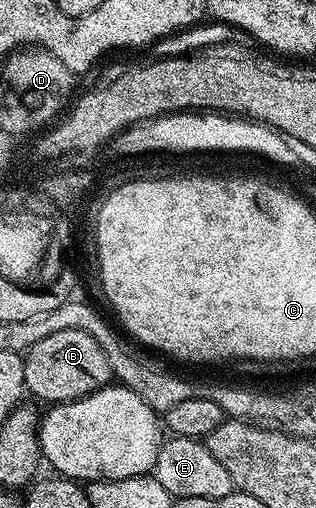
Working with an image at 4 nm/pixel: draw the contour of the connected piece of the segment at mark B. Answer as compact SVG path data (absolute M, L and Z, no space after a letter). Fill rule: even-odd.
M60 330L43 336L24 355L25 388L45 404L73 402L95 393L114 381L113 369L99 344L82 330Z

